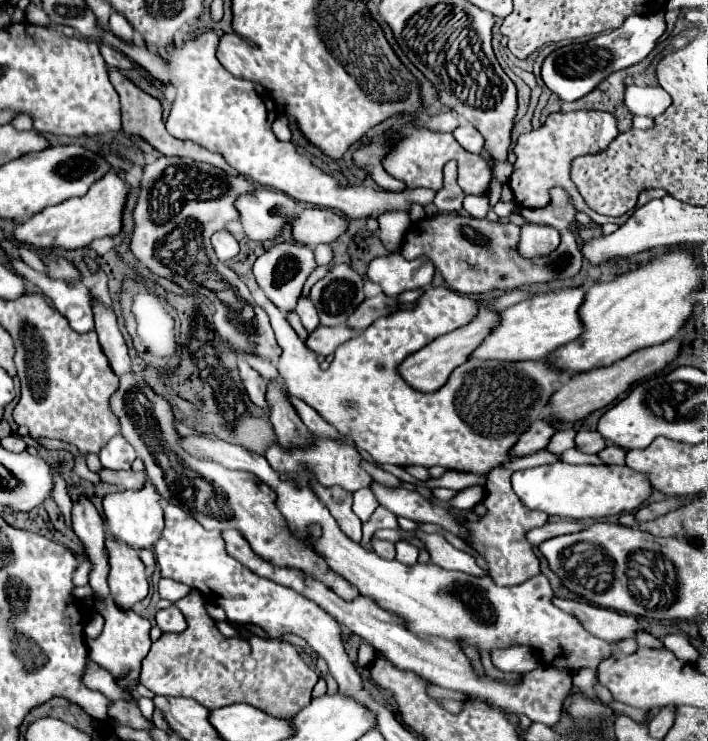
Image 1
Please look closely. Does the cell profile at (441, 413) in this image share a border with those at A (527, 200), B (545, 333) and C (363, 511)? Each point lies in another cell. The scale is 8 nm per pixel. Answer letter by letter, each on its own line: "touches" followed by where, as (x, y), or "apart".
A: apart
B: touches (505, 361)
C: apart

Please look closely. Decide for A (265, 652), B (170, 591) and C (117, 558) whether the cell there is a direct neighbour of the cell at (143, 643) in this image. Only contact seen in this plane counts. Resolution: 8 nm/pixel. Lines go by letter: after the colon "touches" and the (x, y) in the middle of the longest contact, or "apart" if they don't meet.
A: touches (142, 660)
B: apart
C: touches (119, 607)

